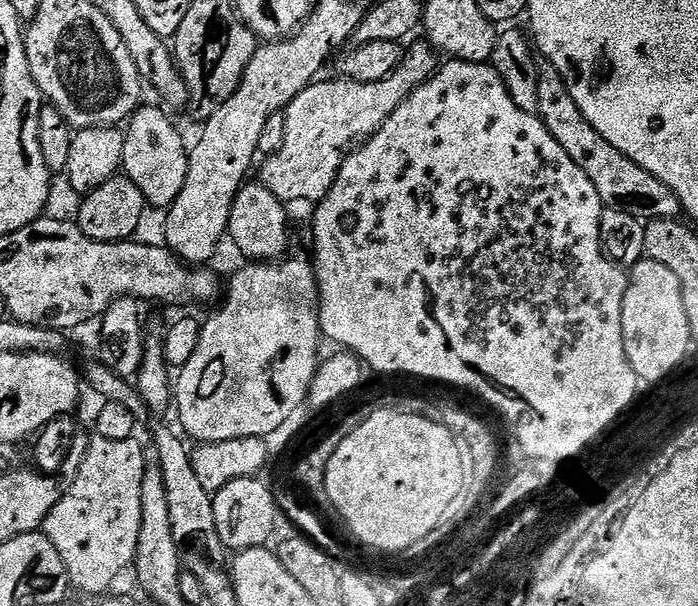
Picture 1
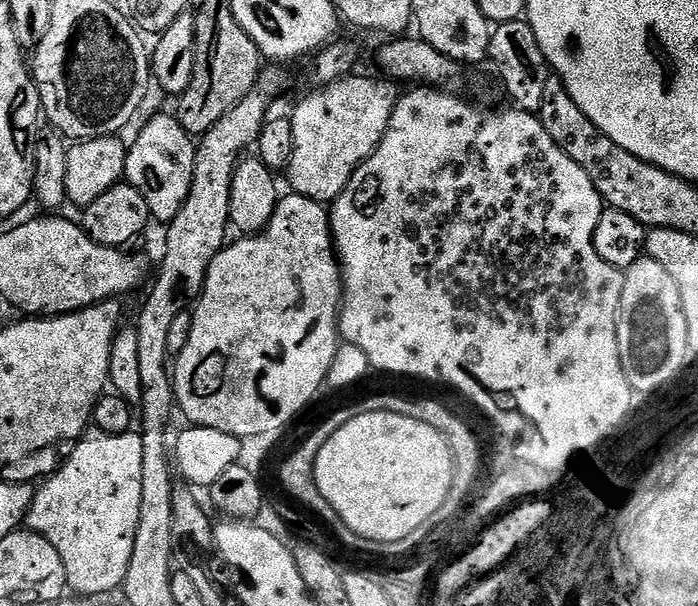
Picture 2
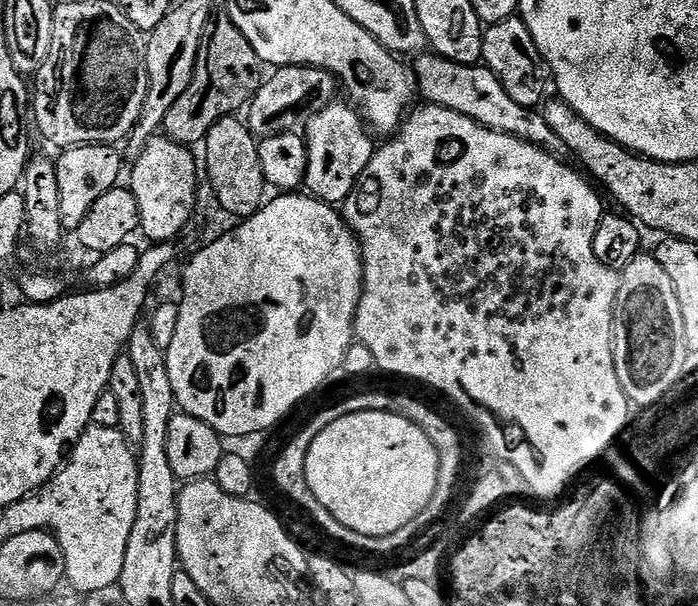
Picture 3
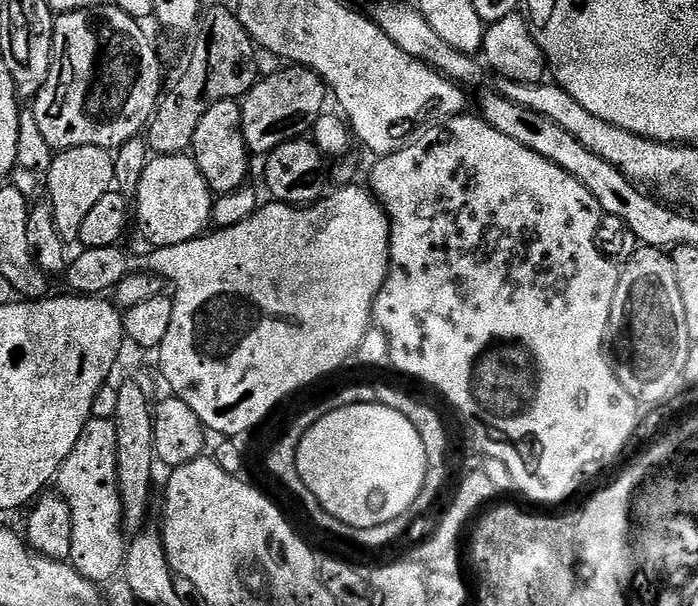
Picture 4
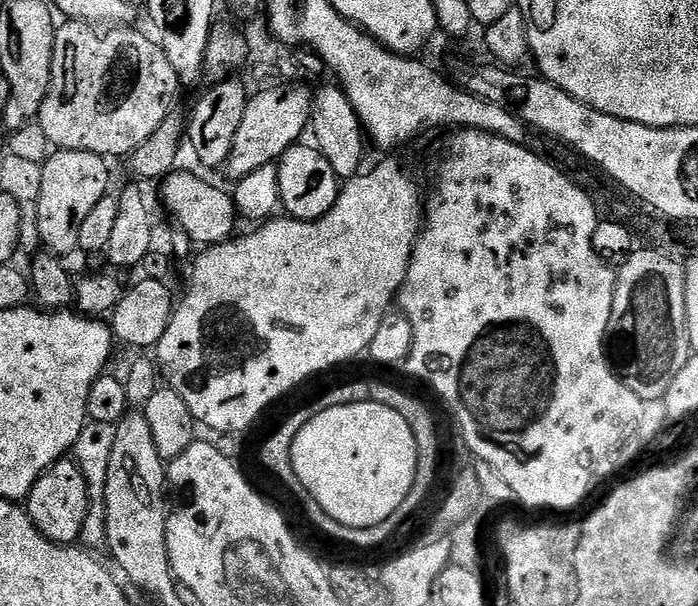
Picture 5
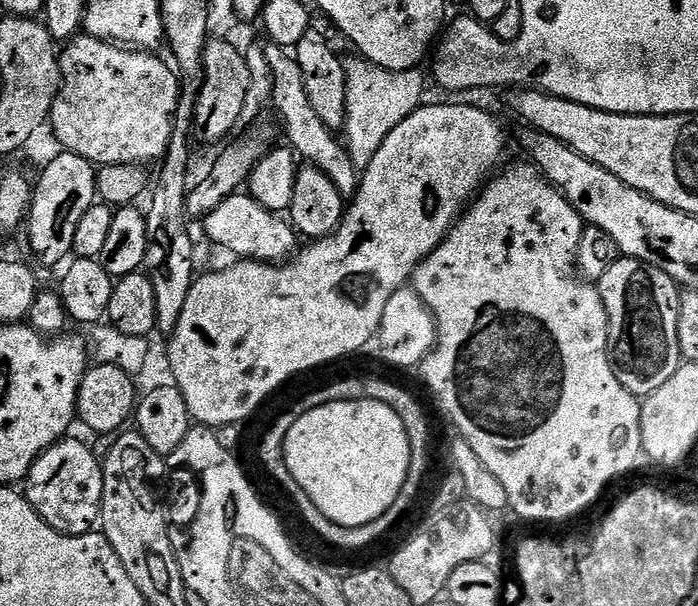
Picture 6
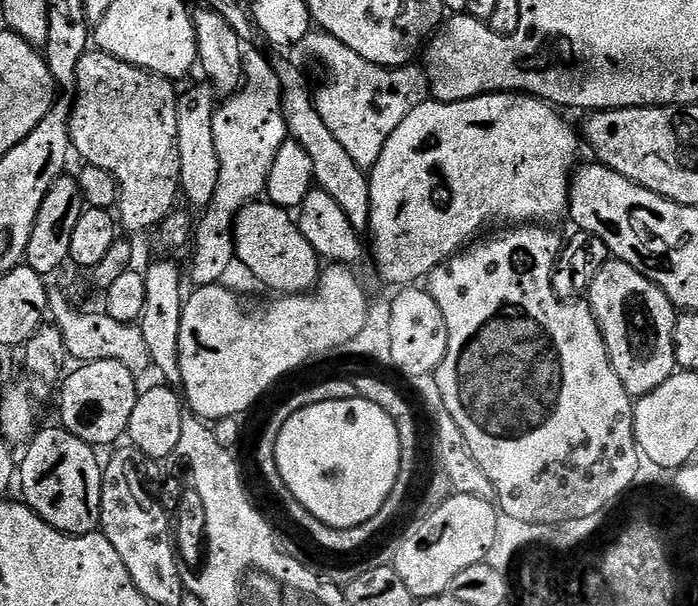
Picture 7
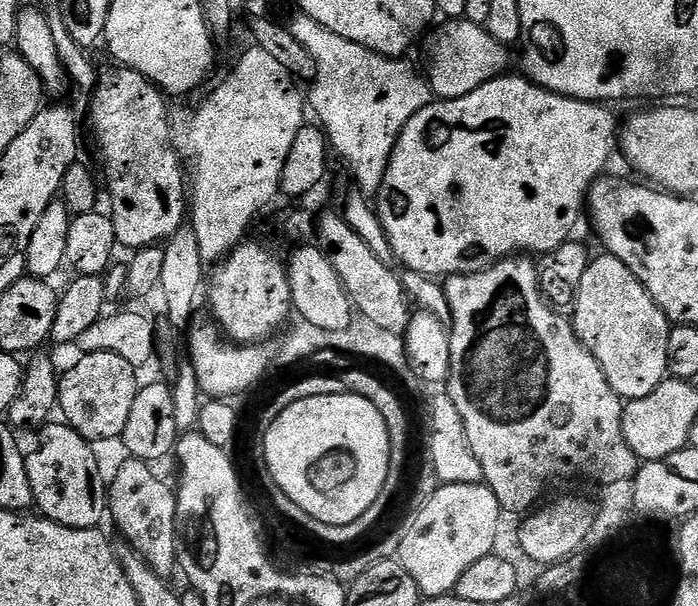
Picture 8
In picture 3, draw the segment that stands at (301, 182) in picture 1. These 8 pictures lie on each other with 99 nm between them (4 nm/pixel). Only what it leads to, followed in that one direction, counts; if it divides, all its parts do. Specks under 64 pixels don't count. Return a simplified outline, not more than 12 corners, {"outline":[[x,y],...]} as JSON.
{"outline":[[351,105],[304,126],[305,187],[341,205],[376,149]]}

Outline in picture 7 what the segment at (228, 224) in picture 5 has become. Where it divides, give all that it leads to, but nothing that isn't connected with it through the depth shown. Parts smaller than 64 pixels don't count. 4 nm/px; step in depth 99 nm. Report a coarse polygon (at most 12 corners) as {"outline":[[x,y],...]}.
{"outline":[[287,208],[236,216],[237,261],[273,293],[298,296],[322,258]]}

